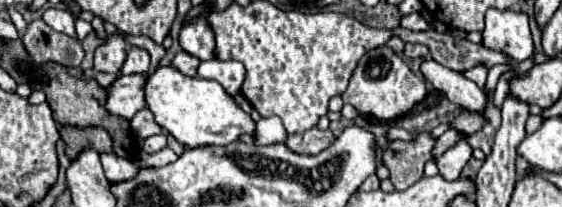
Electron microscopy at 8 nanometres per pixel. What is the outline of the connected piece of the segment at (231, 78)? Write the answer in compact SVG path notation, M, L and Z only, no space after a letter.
M209 59L209 61L201 61L199 77L201 79L213 79L213 81L221 83L223 89L235 97L239 93L243 79L245 79L245 67L239 61Z

